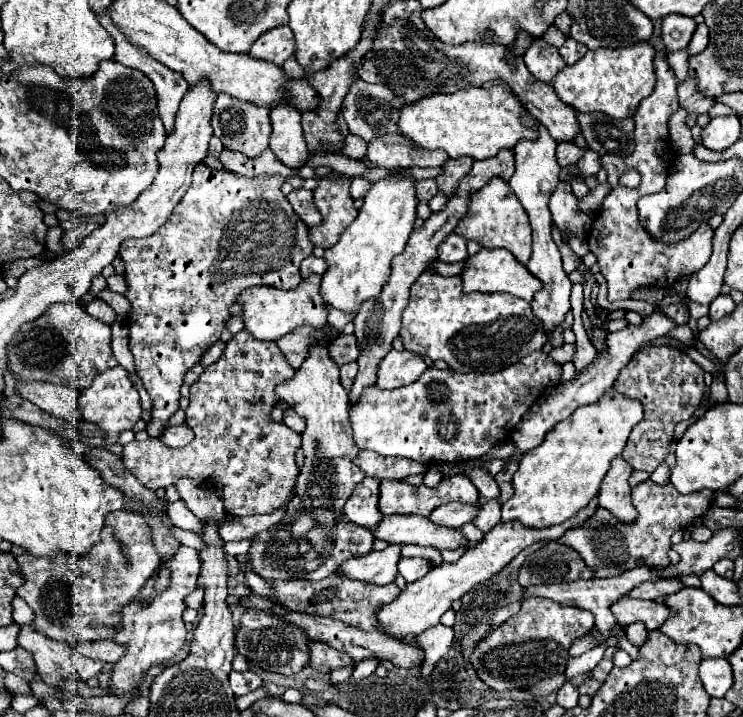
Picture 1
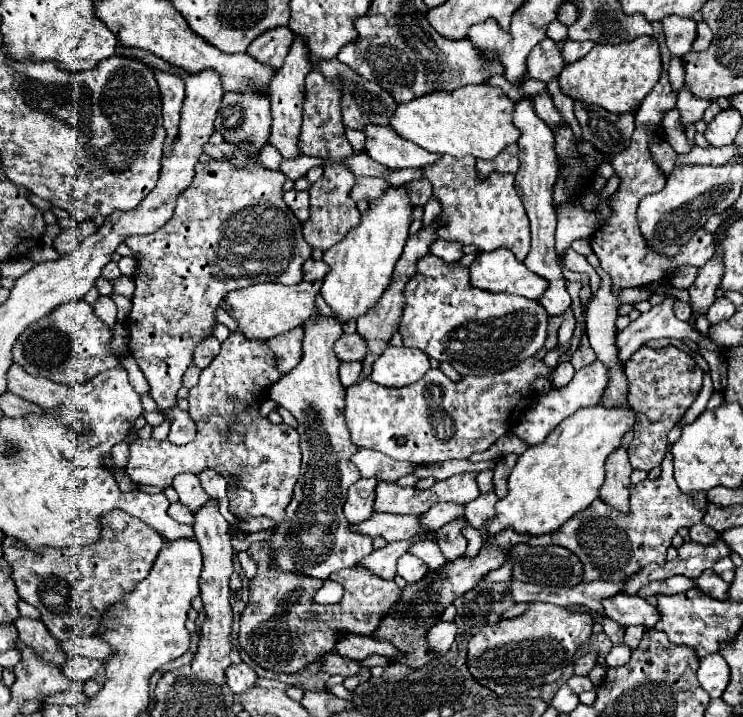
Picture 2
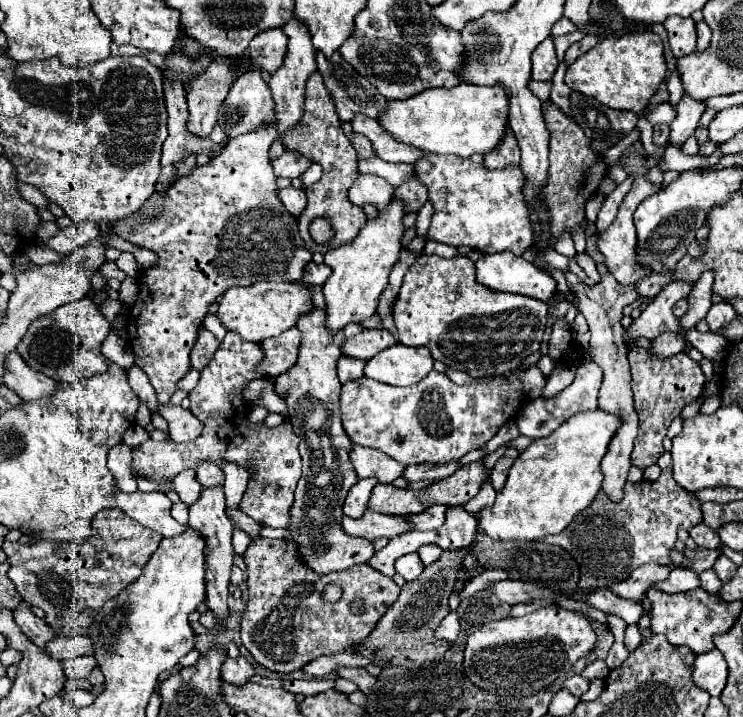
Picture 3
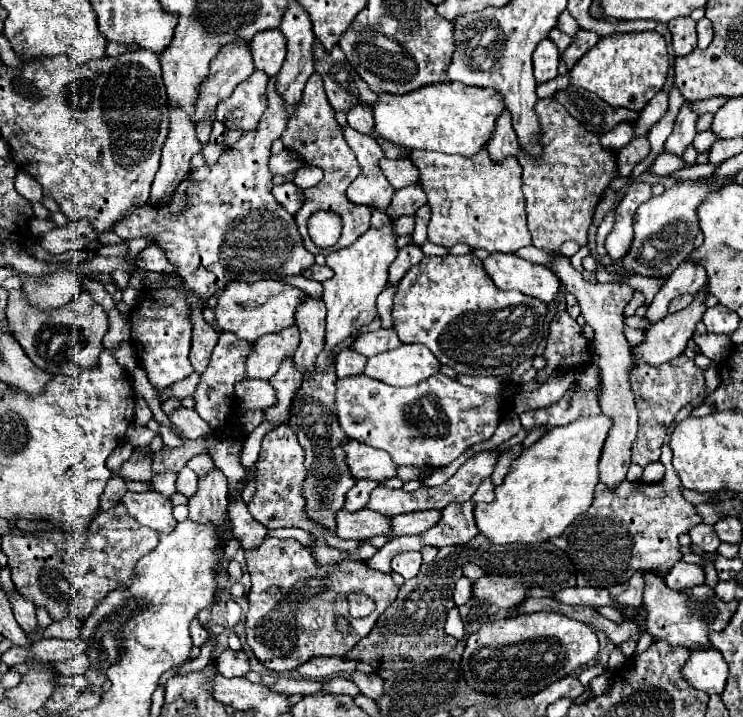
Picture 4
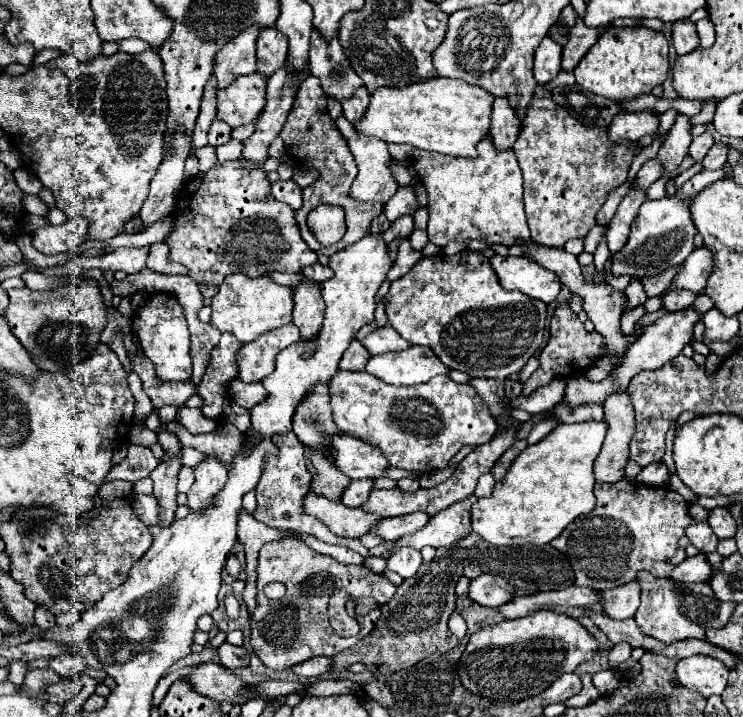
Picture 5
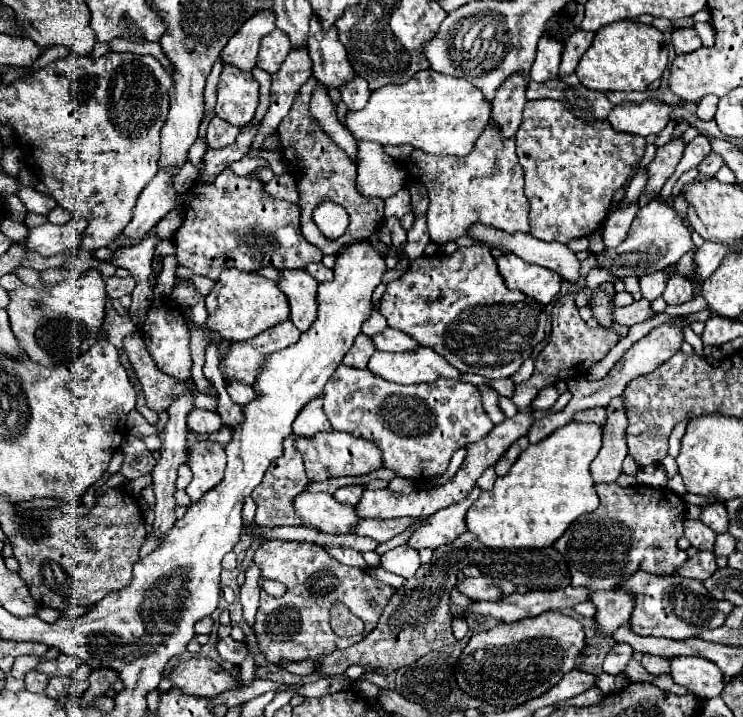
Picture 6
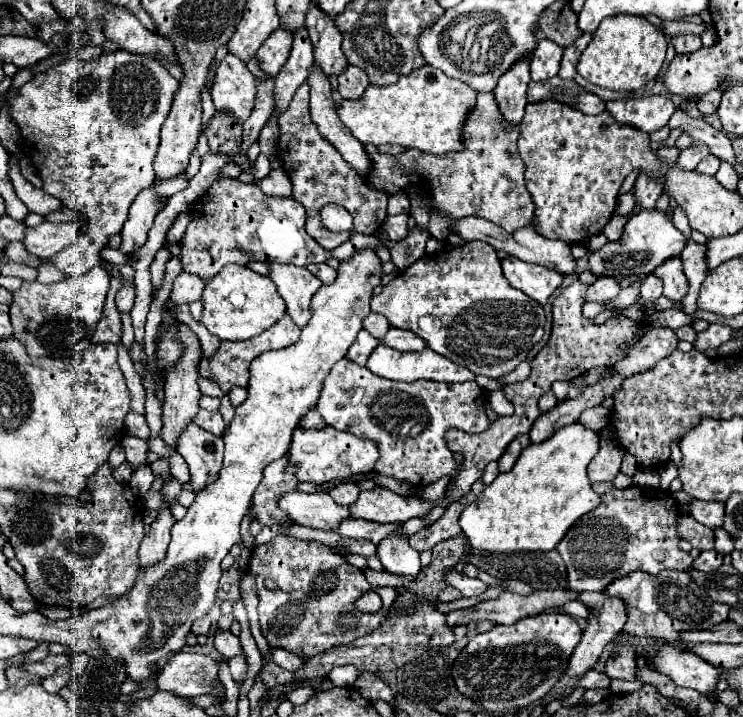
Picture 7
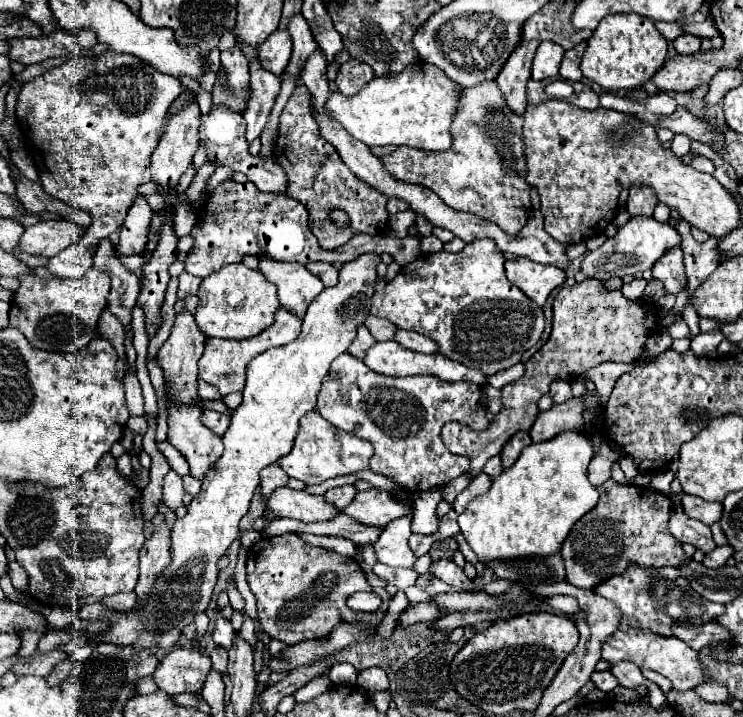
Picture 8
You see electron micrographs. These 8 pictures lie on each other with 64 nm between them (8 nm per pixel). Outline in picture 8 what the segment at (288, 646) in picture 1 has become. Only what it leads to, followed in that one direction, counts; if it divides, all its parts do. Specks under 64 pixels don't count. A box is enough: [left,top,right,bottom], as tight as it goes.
[248,534,392,646]

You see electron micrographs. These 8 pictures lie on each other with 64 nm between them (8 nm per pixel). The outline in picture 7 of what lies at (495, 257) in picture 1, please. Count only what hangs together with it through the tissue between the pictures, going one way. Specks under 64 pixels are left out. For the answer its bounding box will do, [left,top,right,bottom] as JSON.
[502,256,564,304]

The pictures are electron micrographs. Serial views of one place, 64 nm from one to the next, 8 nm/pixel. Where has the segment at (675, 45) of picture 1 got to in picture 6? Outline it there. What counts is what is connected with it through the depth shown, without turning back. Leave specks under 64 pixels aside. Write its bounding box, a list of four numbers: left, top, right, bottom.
[672,26,702,54]

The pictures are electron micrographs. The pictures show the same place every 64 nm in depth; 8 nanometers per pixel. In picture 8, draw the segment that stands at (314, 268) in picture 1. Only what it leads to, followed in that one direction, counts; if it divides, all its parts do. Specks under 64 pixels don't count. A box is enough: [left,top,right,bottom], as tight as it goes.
[308,262,338,286]

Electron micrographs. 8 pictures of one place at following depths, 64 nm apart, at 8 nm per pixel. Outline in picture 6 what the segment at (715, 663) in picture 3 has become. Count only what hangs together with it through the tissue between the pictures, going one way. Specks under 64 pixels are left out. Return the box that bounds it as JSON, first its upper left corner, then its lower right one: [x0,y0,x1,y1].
[670,656,724,700]

